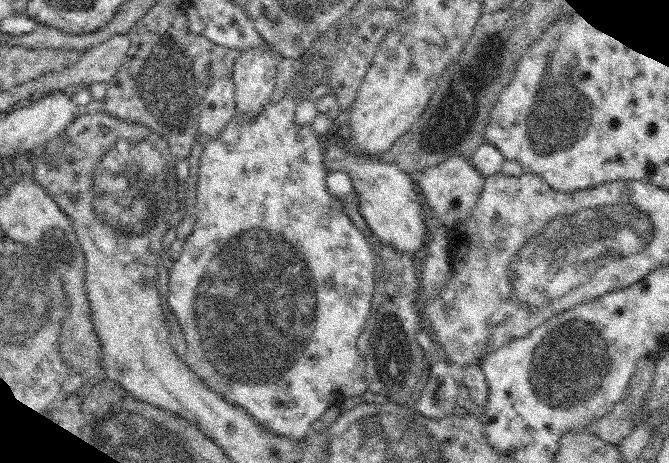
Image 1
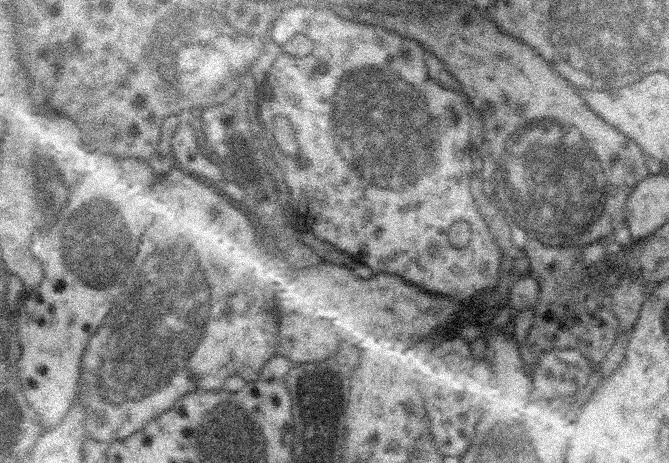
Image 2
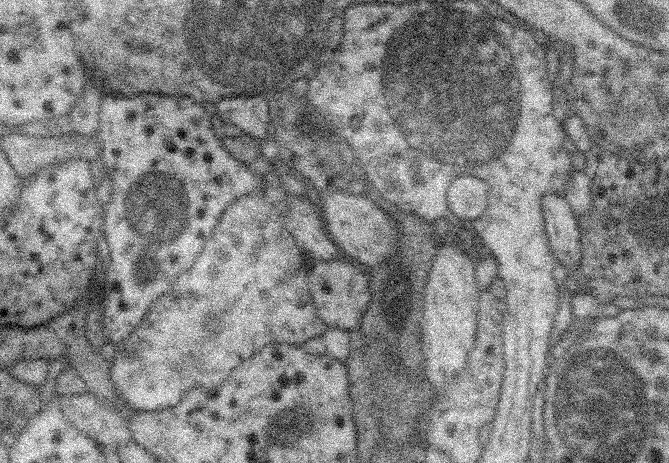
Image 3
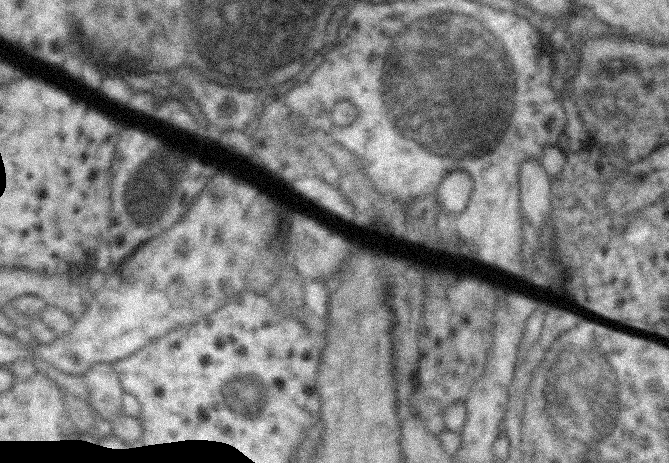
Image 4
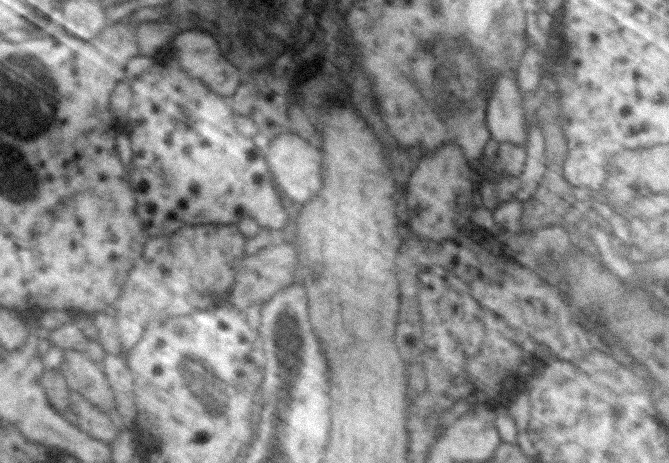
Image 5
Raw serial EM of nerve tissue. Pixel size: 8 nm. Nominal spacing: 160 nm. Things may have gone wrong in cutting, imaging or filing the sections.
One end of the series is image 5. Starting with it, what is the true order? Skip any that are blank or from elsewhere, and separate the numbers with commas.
5, 4, 3, 1, 2

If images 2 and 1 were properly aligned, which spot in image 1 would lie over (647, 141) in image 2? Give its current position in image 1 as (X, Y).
(30, 169)

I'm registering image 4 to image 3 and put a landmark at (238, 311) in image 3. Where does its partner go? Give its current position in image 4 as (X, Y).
(226, 265)

